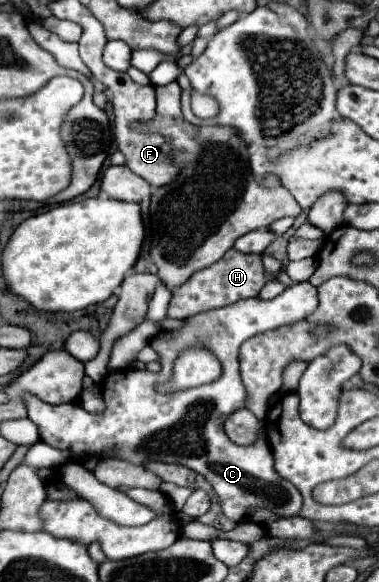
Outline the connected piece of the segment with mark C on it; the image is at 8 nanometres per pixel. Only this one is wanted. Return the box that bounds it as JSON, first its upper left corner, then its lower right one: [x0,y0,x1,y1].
[25,282,317,522]

